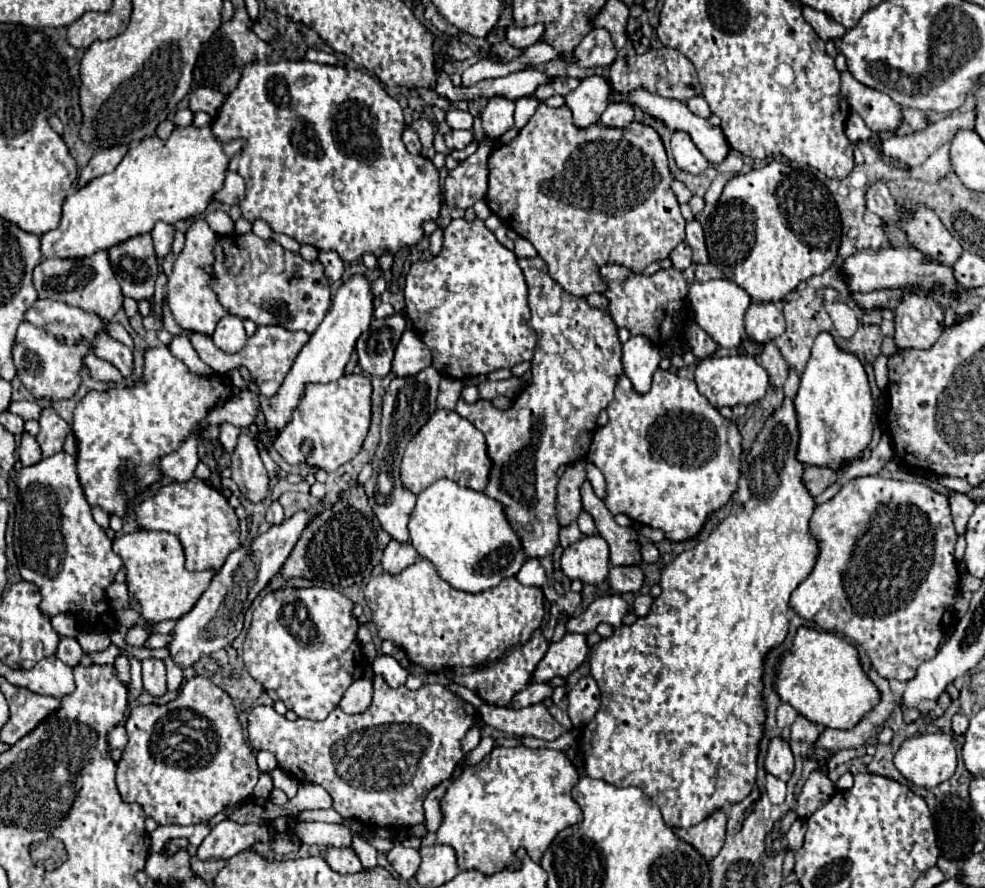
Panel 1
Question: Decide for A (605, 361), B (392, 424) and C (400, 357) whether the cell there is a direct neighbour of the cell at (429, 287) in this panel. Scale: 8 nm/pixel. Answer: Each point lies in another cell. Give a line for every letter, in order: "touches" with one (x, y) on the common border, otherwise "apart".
A: touches (529, 307)
B: touches (436, 370)
C: touches (425, 344)

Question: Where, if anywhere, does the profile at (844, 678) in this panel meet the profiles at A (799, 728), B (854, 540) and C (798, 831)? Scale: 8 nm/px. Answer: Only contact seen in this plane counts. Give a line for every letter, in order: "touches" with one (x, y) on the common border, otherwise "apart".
A: touches (811, 721)
B: touches (825, 630)
C: apart

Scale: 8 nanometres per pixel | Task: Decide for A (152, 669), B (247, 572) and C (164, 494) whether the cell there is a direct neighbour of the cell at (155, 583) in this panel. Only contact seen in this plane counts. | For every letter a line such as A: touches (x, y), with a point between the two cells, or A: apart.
A: apart
B: touches (198, 598)
C: touches (182, 549)

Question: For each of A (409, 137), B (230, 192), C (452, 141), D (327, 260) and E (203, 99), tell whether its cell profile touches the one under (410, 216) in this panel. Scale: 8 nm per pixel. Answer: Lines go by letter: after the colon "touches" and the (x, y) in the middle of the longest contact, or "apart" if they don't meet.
A: touches (405, 145)
B: touches (243, 182)
C: apart
D: touches (336, 253)
E: touches (220, 106)

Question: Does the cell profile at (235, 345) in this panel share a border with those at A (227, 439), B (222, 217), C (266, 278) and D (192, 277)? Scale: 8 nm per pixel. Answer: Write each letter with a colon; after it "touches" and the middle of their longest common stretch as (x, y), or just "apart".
A: apart
B: apart
C: touches (236, 316)
D: touches (218, 322)

